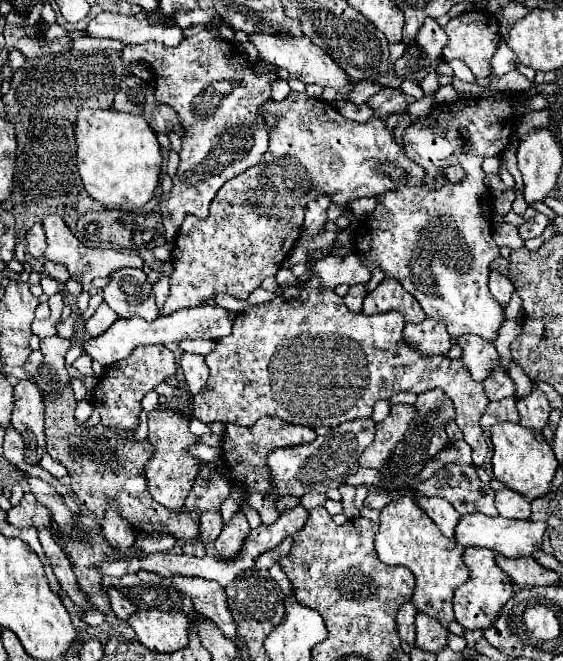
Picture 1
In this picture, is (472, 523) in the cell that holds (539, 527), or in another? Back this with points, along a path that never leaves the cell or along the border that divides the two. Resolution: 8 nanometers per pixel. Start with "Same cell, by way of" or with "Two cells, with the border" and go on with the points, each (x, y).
Same cell, by way of (506, 535)

